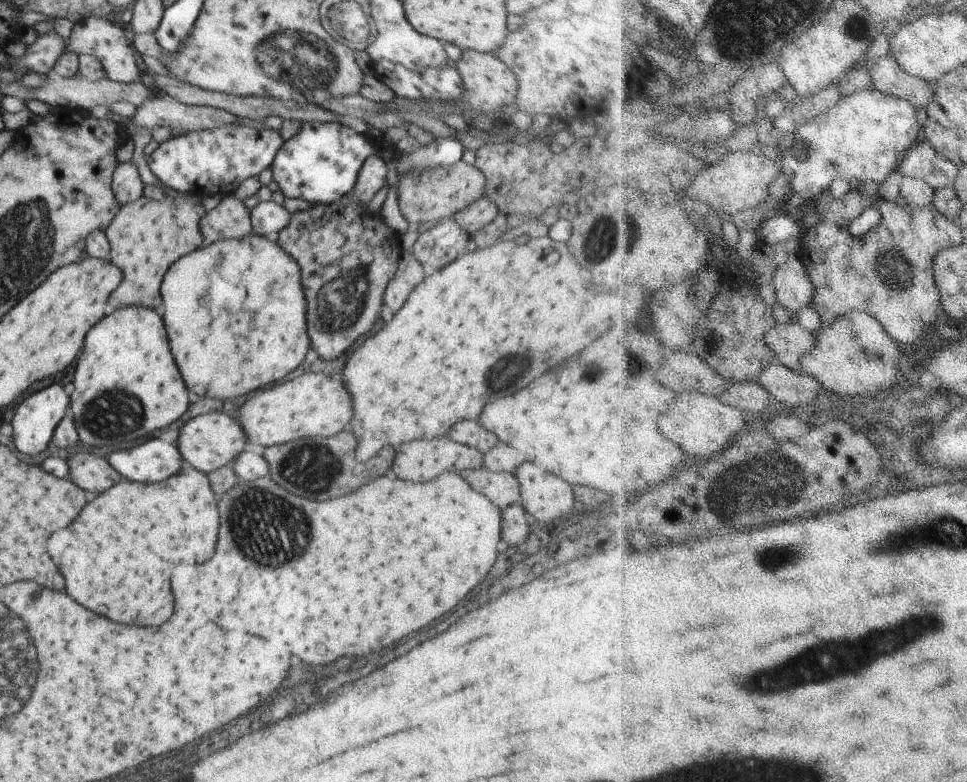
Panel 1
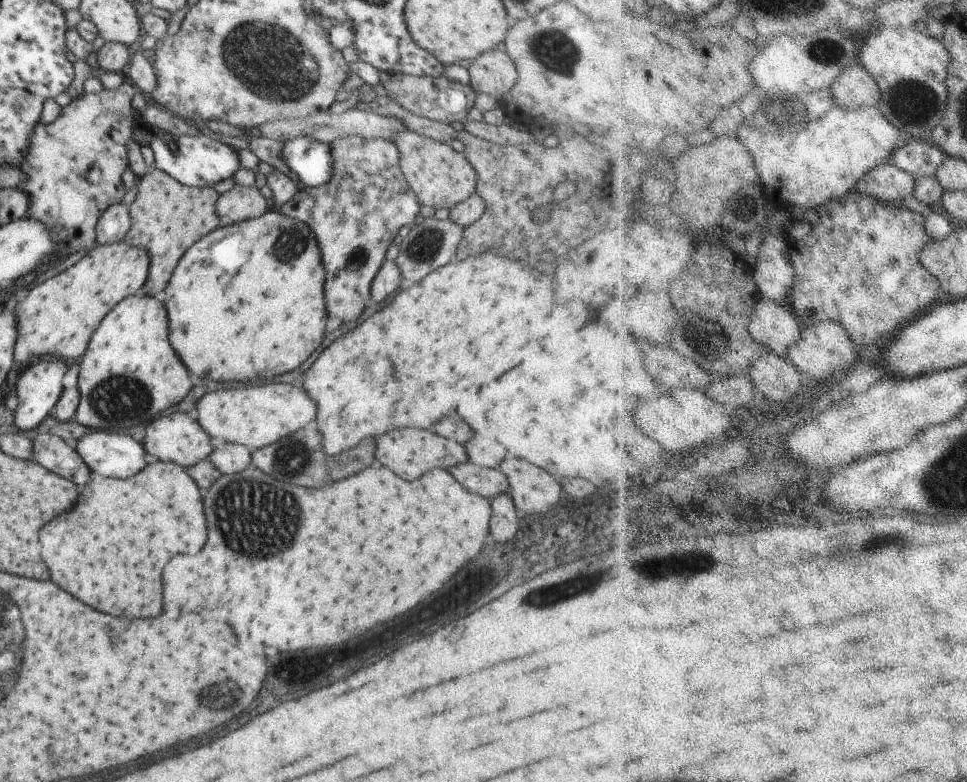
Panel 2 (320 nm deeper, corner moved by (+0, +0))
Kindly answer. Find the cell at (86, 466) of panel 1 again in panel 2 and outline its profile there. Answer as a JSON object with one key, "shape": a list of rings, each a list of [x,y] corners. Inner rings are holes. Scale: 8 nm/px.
{"shape":[[[41,433],[33,439],[33,456],[50,472],[72,480],[76,486],[86,484],[91,470],[84,464],[82,457],[64,439],[50,433]]]}

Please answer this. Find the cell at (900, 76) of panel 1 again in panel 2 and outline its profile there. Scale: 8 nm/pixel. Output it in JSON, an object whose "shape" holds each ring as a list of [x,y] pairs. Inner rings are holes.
{"shape":[[[863,65],[850,66],[842,75],[834,82],[831,87],[836,94],[836,105],[846,106],[846,108],[861,108],[864,106],[874,107],[882,102],[882,88],[876,82],[876,78],[870,74],[868,68]]]}

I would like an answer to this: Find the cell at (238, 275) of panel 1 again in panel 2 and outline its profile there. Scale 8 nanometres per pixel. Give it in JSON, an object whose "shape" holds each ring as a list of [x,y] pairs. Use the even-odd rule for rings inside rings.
{"shape":[[[277,208],[268,209],[260,217],[244,220],[228,226],[216,228],[214,232],[206,234],[202,240],[198,240],[180,260],[176,266],[172,280],[166,286],[166,308],[168,308],[168,340],[174,348],[174,352],[180,356],[180,360],[186,364],[186,368],[198,376],[208,374],[210,368],[214,370],[214,380],[236,380],[236,368],[238,368],[238,378],[254,378],[258,374],[272,378],[290,370],[296,370],[300,364],[308,360],[308,356],[320,346],[324,328],[326,328],[326,306],[324,306],[324,285],[325,268],[324,262],[320,260],[319,245],[316,244],[316,236],[312,236],[312,230],[304,222],[296,222],[293,218],[284,216]]]}

